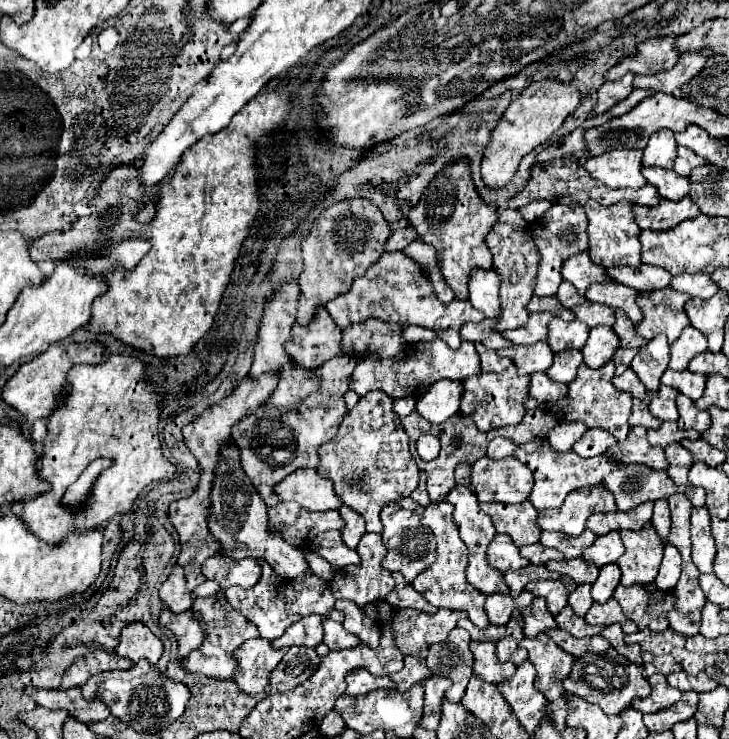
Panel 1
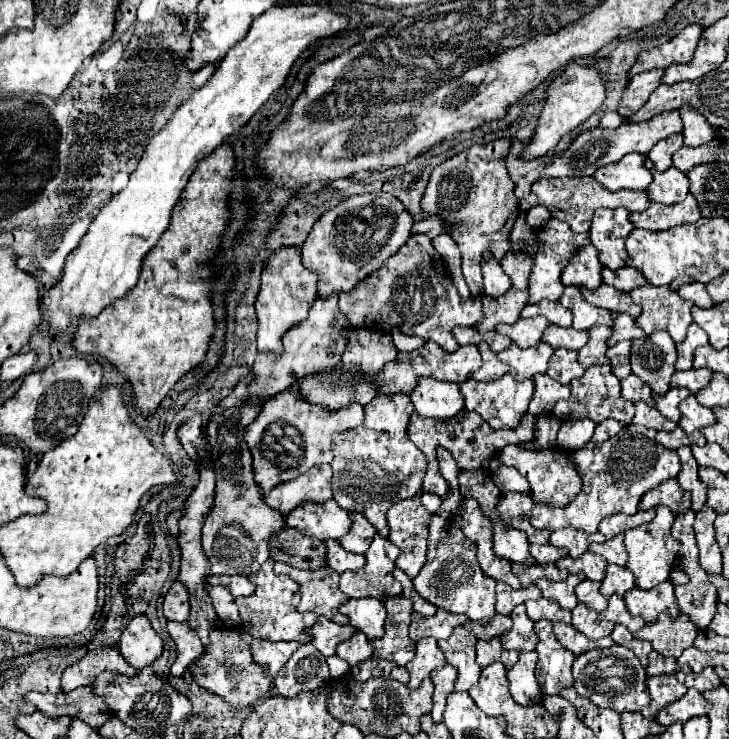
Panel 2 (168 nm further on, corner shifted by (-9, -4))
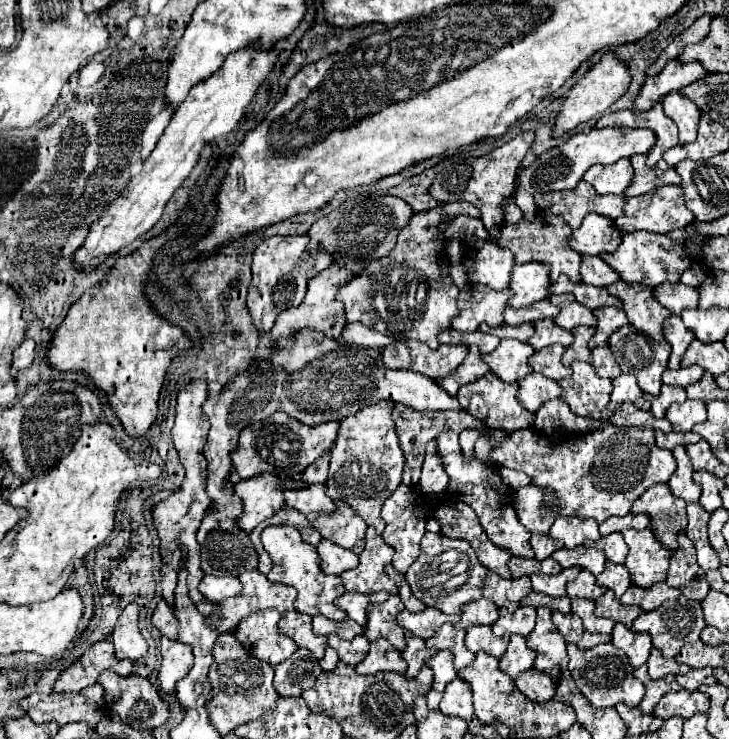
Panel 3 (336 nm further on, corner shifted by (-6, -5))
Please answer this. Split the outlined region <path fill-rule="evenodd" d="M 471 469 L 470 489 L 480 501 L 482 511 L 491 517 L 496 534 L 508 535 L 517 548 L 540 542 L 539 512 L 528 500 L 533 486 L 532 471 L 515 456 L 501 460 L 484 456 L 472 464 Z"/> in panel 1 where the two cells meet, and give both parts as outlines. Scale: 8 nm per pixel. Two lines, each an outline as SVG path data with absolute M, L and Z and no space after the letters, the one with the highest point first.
M515 456L501 460L481 457L471 466L470 489L480 504L502 502L523 503L532 491L532 471Z
M529 500L516 504L483 502L481 508L491 517L496 534L508 535L517 548L540 542L539 512Z

